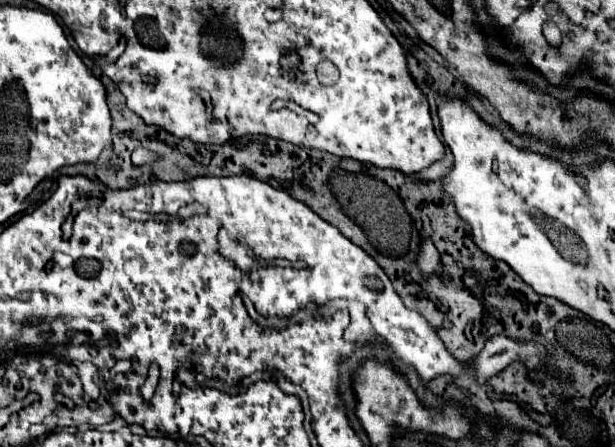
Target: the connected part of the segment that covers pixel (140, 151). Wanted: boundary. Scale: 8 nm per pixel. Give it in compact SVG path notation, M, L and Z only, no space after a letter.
M136 148L136 150L132 152L132 162L134 162L136 166L152 164L152 162L156 162L156 160L160 160L160 156L154 154L154 152L150 152L150 150L146 150L146 148Z

